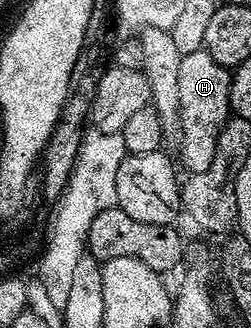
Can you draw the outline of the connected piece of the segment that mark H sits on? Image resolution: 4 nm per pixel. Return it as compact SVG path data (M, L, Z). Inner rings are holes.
M205 49L182 55L180 68L178 69L178 83L180 85L180 140L177 145L177 151L179 151L180 158L178 158L178 161L181 163L181 166L181 161L183 161L183 166L187 169L186 173L188 175L205 172L205 168L209 168L209 164L213 164L213 156L217 148L217 136L231 114L231 101L229 100L231 75L232 71L228 67L217 64L217 60L213 60L213 56L209 56L209 52Z

